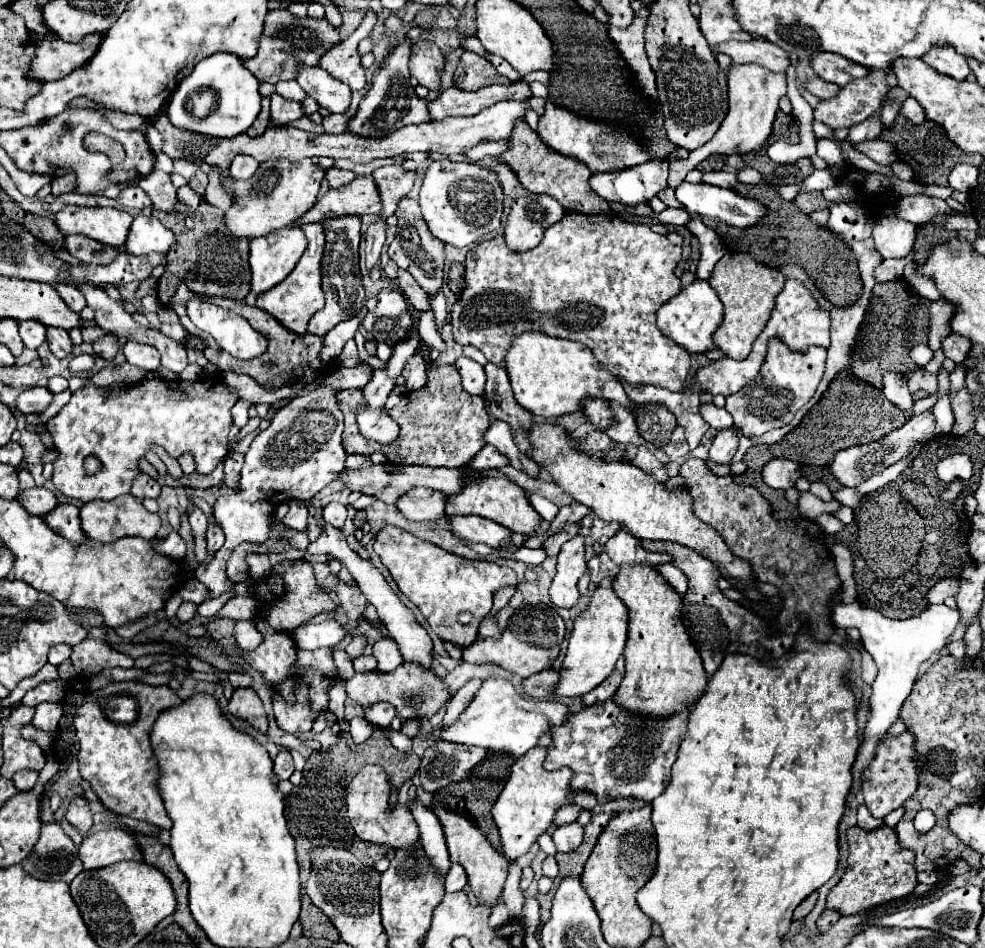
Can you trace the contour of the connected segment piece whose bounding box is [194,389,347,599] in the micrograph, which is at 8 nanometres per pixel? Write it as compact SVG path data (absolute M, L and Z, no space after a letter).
M319 389L301 395L281 407L271 425L253 439L245 455L245 465L241 469L239 489L223 493L213 505L213 515L225 533L225 545L205 568L199 565L194 574L209 589L209 599L237 588L237 596L251 594L250 579L236 584L226 576L226 563L231 551L243 541L253 545L267 543L273 531L271 523L275 519L275 509L279 503L289 499L311 499L317 491L333 481L333 477L345 467L347 457L341 445L343 427L343 413L333 399L333 391Z

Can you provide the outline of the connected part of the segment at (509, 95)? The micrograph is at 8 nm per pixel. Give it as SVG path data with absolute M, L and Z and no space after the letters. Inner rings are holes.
M517 81L513 85L489 85L479 91L463 91L455 85L441 91L435 99L429 101L429 115L433 121L441 121L447 117L467 117L477 115L479 111L505 101L505 99L527 99L531 97L529 85L525 81Z

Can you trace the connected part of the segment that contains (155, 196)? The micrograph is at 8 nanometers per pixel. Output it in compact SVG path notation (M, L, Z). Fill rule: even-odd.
M153 171L139 181L143 191L149 195L153 209L165 213L177 213L177 189L170 179L170 174L163 171Z

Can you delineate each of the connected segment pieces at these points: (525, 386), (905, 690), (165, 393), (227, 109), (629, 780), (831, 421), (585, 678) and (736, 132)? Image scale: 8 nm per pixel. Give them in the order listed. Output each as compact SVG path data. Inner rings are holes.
M529 331L513 341L505 363L517 403L543 419L575 413L581 409L581 401L587 397L617 401L631 413L635 413L639 407L625 395L621 381L597 365L591 349L575 341Z
M839 601L833 609L833 623L839 629L857 627L861 631L861 641L863 641L865 649L871 653L871 657L875 659L875 663L879 667L879 675L877 675L875 683L871 685L873 693L869 699L869 717L867 717L865 731L863 731L863 743L857 751L857 757L855 757L855 763L851 769L851 775L853 775L853 787L849 791L849 801L851 801L861 791L863 771L875 757L875 747L879 745L881 735L887 733L889 727L899 719L899 709L913 689L913 683L919 675L919 667L925 661L929 661L935 653L945 649L947 639L951 637L951 633L955 631L955 627L959 623L959 611L949 609L947 605L929 605L915 617L909 617L905 621L895 621L895 619L887 619L881 613L867 609L859 603L847 605L847 603Z
M219 377L199 379L187 387L187 383L179 379L153 379L113 393L93 385L75 391L71 401L47 423L55 449L59 451L59 459L53 463L53 485L65 497L81 503L95 499L111 501L129 493L135 471L139 469L137 459L141 459L153 443L165 447L171 457L191 453L197 473L211 473L229 453L227 435L233 425L229 417L237 401L237 395L217 381ZM87 455L95 455L103 461L99 473L85 473L83 459Z
M219 53L219 55L209 55L207 59L199 61L193 67L193 73L187 75L183 79L183 83L179 83L177 91L173 93L173 97L167 105L165 115L179 129L187 129L187 131L195 131L195 133L211 135L211 137L235 137L239 133L245 133L253 125L259 111L261 111L259 79L255 79L255 75L251 75L251 71L247 71L247 67L243 67L243 61L237 59L237 55ZM203 87L211 87L213 91L217 91L219 99L217 99L217 109L207 119L197 119L187 111L185 99L189 95L201 91Z
M613 699L595 703L581 713L573 713L561 727L551 729L553 745L549 747L545 769L555 771L561 765L571 767L575 773L571 787L595 793L599 803L615 797L633 797L651 803L669 785L671 767L687 731L687 717L689 711L683 711L655 721L621 711Z
M839 371L835 375L835 379L831 381L829 389L817 401L817 405L809 409L809 413L803 417L803 421L793 431L789 431L779 443L753 445L745 453L743 461L747 463L747 471L743 475L735 477L735 481L753 485L755 489L759 489L761 495L771 501L775 513L781 519L783 517L795 519L795 517L799 517L799 511L795 505L785 503L785 493L775 491L775 489L765 489L765 483L761 481L761 469L763 469L765 461L793 459L801 465L829 465L837 451L875 441L875 439L887 435L889 431L901 427L903 423L905 423L903 411L897 405L893 405L877 387L871 387L869 383L859 383L859 379L855 379L855 375L851 375L851 371Z
M615 577L603 579L597 585L587 609L575 619L567 657L563 659L563 667L559 671L559 685L553 687L551 697L581 697L589 693L611 675L615 661L621 657L627 639L627 607L615 595L613 579Z
M751 63L751 65L733 67L727 75L727 81L729 81L729 111L727 111L727 117L723 119L719 131L715 133L715 137L709 143L691 151L687 159L671 161L671 165L669 165L669 185L671 187L677 187L685 179L685 173L695 169L697 163L707 159L709 155L729 157L729 155L735 155L735 153L745 155L745 153L751 153L751 151L759 151L767 143L767 139L771 137L775 113L779 109L779 99L785 95L785 87L787 87L785 85L785 75L783 73L771 73L771 71Z

